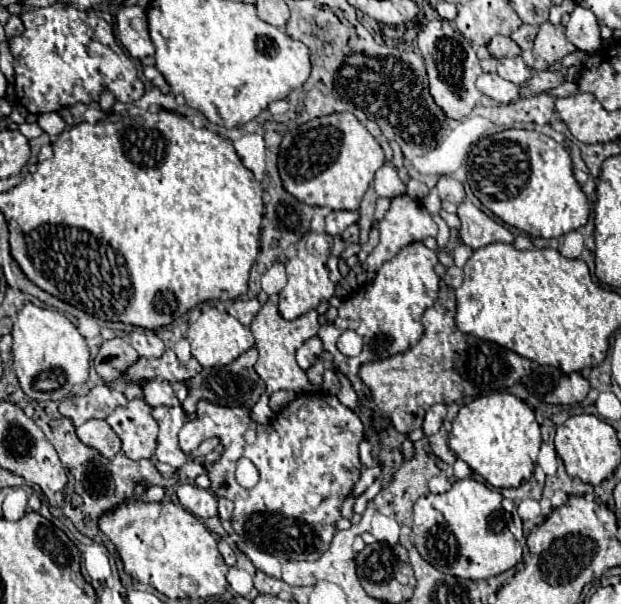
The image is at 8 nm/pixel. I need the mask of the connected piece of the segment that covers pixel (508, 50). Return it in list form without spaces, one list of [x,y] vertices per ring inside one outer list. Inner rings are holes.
[[[494,36],[492,42],[488,44],[488,50],[494,58],[504,58],[504,56],[520,56],[522,50],[518,48],[518,44],[514,44],[512,38],[506,36]]]

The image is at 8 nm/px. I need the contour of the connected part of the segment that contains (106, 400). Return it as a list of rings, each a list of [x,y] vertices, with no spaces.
[[[102,384],[92,388],[86,396],[62,400],[58,410],[62,416],[68,416],[74,422],[74,426],[78,426],[92,418],[106,418],[110,416],[110,412],[114,412],[114,408],[122,404],[128,404],[126,396],[120,390]]]

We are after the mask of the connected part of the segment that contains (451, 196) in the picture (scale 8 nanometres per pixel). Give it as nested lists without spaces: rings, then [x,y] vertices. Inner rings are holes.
[[[440,176],[438,184],[436,184],[436,190],[438,190],[442,200],[448,200],[452,204],[460,204],[464,200],[464,196],[466,196],[464,186],[458,180],[450,178],[450,176]]]

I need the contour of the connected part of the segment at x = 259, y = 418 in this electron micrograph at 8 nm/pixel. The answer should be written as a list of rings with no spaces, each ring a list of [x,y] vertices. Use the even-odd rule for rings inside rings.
[[[264,394],[264,396],[256,402],[256,406],[252,408],[252,418],[254,418],[256,422],[260,422],[260,424],[266,424],[266,422],[270,422],[270,420],[274,418],[274,412],[270,410],[268,396],[266,396],[266,394]]]

